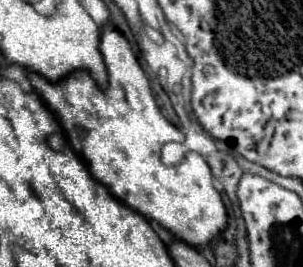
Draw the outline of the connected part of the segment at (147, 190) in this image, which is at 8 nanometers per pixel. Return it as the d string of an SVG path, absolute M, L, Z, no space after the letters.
M106 23L102 27L100 51L104 55L104 63L106 63L108 72L106 89L100 89L98 83L90 77L90 73L84 69L74 71L56 83L48 81L46 77L42 77L38 73L28 73L28 79L34 87L34 91L38 95L42 95L48 109L58 113L58 119L60 119L62 127L66 129L70 145L80 155L80 159L86 161L86 167L96 177L96 181L106 185L110 189L110 193L116 199L120 199L124 205L132 207L140 215L156 219L176 239L182 239L192 247L208 245L226 227L226 221L228 221L222 197L212 185L212 173L210 173L208 163L204 161L202 155L198 155L194 151L187 151L183 145L186 135L182 133L183 130L180 131L180 122L179 126L172 125L160 113L156 99L152 95L150 83L132 51L128 39L112 23Z

